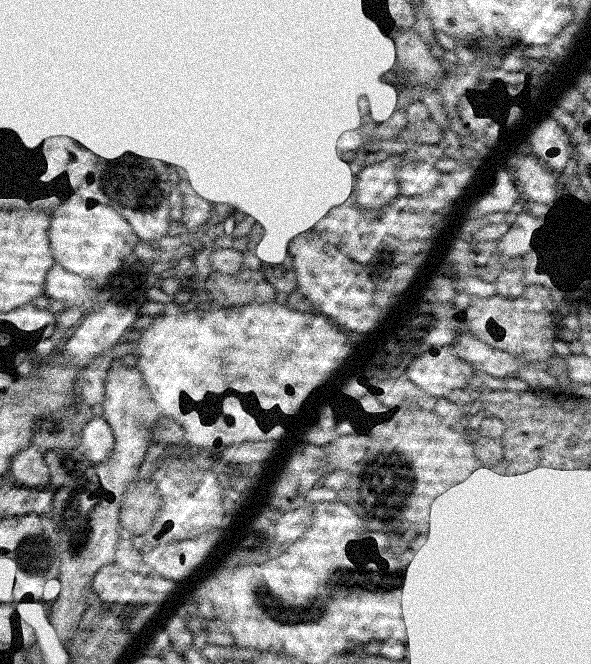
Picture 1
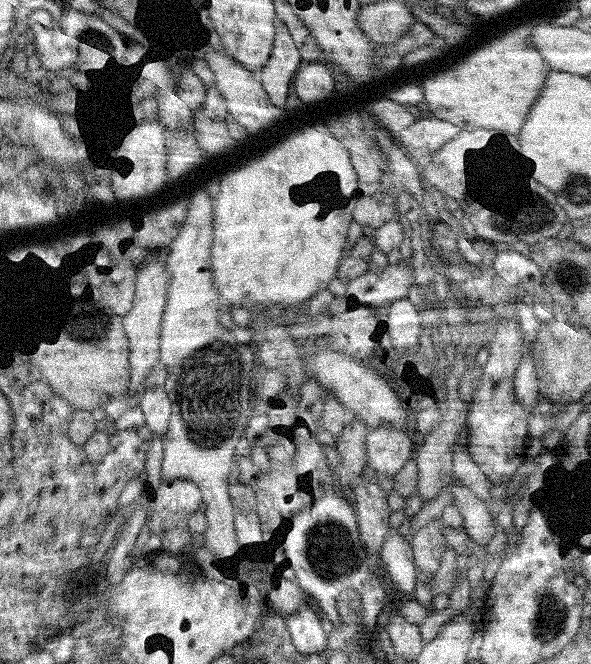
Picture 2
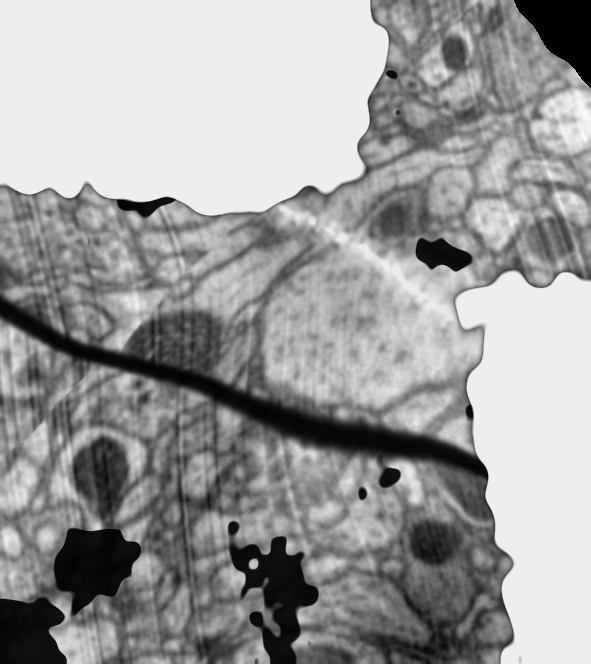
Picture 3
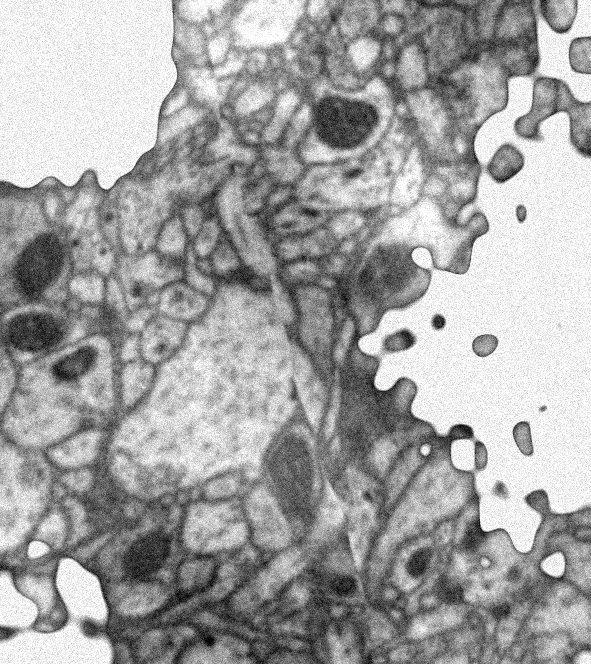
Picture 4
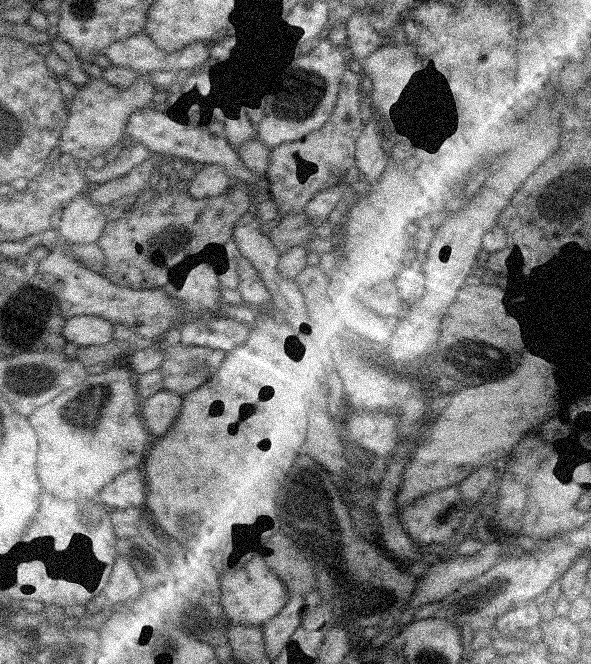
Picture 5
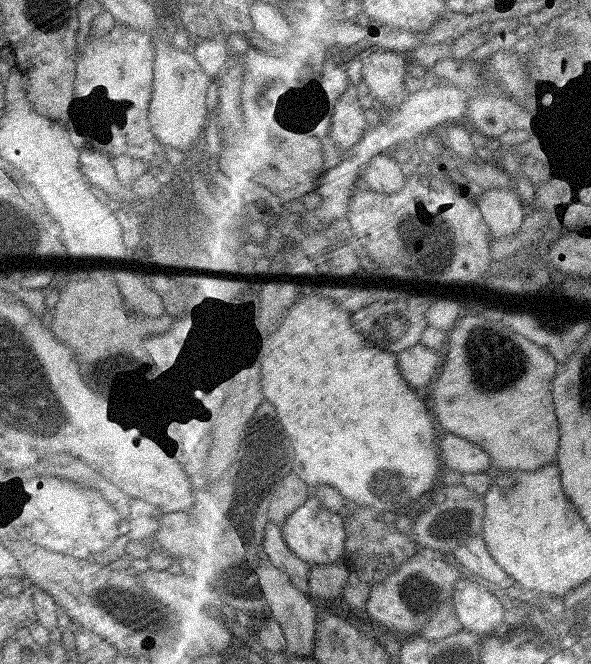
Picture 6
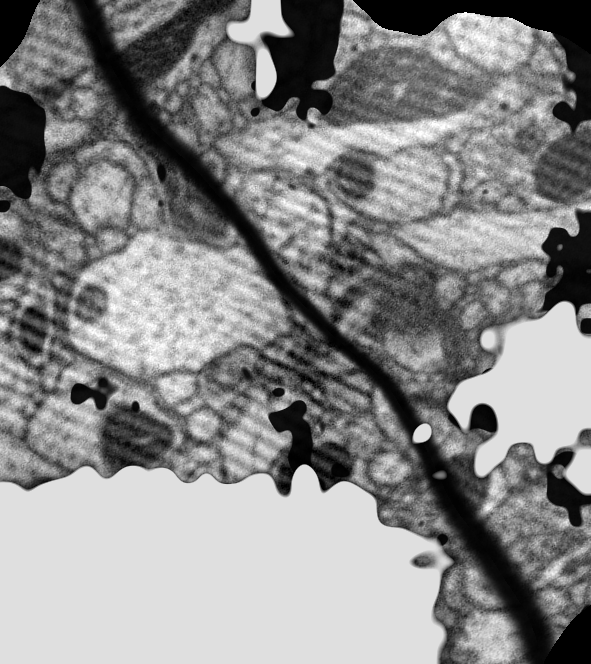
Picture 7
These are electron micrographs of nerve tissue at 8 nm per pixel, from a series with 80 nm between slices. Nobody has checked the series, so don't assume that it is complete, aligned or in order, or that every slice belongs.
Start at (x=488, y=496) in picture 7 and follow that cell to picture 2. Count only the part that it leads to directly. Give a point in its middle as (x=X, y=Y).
(x=326, y=549)

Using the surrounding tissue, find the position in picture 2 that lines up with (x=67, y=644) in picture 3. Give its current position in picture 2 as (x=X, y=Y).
(x=438, y=654)

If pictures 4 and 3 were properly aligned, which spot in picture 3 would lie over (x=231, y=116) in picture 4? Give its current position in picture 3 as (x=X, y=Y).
(x=171, y=558)

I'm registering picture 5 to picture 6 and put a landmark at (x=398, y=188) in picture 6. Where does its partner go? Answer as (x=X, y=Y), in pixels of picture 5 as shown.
(x=195, y=196)

